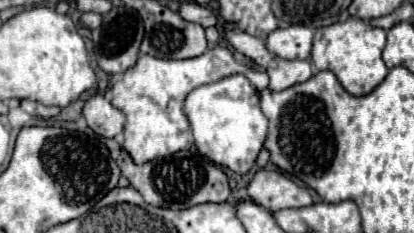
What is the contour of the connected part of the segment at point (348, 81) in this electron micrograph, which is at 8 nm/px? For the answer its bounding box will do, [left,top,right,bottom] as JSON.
[310,19,388,97]

